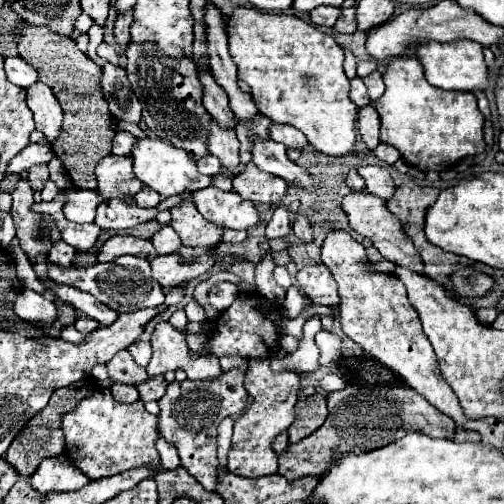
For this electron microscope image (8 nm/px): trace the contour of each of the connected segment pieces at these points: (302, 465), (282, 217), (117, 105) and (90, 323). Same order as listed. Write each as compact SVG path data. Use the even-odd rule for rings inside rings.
M349 385L341 391L329 393L327 399L329 399L327 421L315 433L301 439L299 443L291 443L289 449L283 455L279 455L279 475L283 475L289 481L305 477L305 475L323 475L329 471L333 457L341 457L343 453L357 455L357 453L367 453L367 451L385 447L389 443L401 439L409 431L421 431L421 433L425 433L429 437L437 437L437 439L453 439L455 437L455 421L451 417L447 417L445 413L437 411L423 395L419 395L409 385Z
M279 207L273 215L273 219L267 223L267 239L279 239L279 237L287 237L291 233L291 221L289 221L289 211Z
M105 63L101 77L101 91L105 101L109 103L109 111L115 119L127 119L131 123L141 121L141 103L135 97L125 69Z
M81 315L81 317L75 321L75 327L77 327L77 331L81 331L83 335L87 335L87 333L95 331L95 329L99 327L99 323L93 321L93 319L89 319L89 317L85 317L85 315Z

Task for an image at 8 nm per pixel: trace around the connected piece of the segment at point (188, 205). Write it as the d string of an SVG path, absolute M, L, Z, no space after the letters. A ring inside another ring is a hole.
M185 191L183 201L171 209L171 227L179 233L183 245L187 247L217 247L223 237L223 229L209 223L201 213L197 213L191 191Z

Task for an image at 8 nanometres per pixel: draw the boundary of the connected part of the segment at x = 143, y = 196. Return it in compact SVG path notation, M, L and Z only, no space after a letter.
M143 187L143 189L135 195L135 203L137 203L139 207L145 207L145 209L159 205L159 201L161 201L161 195L159 195L157 191L149 189L149 187Z

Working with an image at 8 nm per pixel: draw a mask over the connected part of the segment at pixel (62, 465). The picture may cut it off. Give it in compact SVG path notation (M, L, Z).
M65 455L49 457L41 461L37 471L31 475L31 485L39 493L59 493L59 491L77 491L89 483Z

